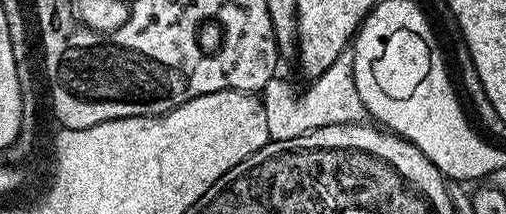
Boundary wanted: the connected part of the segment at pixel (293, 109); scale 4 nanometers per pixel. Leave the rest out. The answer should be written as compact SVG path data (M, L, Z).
M346 47L340 52L324 73L315 77L304 96L292 100L291 86L275 74L265 83L260 93L267 119L271 140L287 141L288 138L300 137L312 129L320 129L328 125L361 123L366 117L366 108L360 102L360 94L356 91L354 76L355 54L353 47Z

